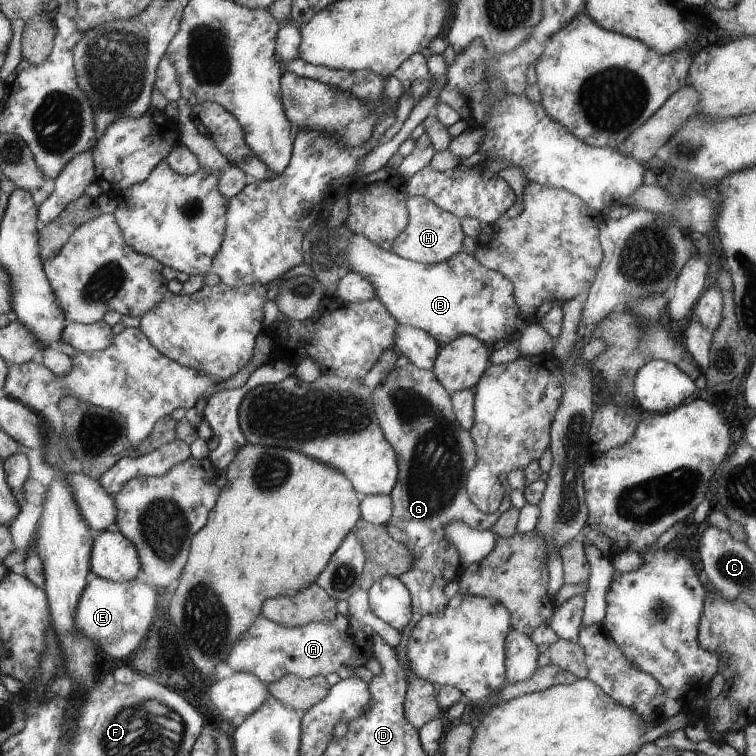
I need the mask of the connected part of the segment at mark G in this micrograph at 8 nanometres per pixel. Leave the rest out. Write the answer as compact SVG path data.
M400 357L396 367L392 369L381 384L372 394L372 404L375 407L375 415L379 420L379 426L383 434L390 441L392 447L398 453L399 477L398 485L389 494L392 500L393 512L386 526L396 534L396 542L403 543L412 552L415 565L412 570L401 574L399 579L411 591L414 616L406 631L402 633L402 642L410 638L410 630L413 629L424 617L439 615L447 609L449 598L444 594L444 588L449 582L458 579L460 568L459 551L456 546L444 534L444 526L452 520L460 520L475 530L488 530L499 521L503 512L511 508L511 491L507 476L500 478L505 497L500 509L494 513L484 514L474 503L466 491L466 478L476 467L476 446L469 431L464 430L454 418L452 412L450 392L446 390L436 379L433 370L420 370L413 366L405 357Z

